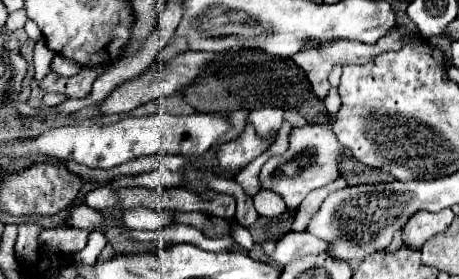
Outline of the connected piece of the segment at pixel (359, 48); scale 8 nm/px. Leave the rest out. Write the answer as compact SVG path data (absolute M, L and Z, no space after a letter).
M393 30L391 34L385 34L385 38L381 38L381 42L375 42L375 44L363 44L363 42L349 42L349 40L343 40L343 42L333 42L333 44L327 44L327 46L321 46L321 48L309 48L305 52L299 52L293 56L293 62L297 66L301 66L309 78L309 82L313 84L313 90L319 98L325 98L327 92L331 90L331 84L327 80L329 72L333 70L335 64L365 64L365 62L371 62L375 56L383 54L383 52L395 52L403 46L403 38L397 30Z

